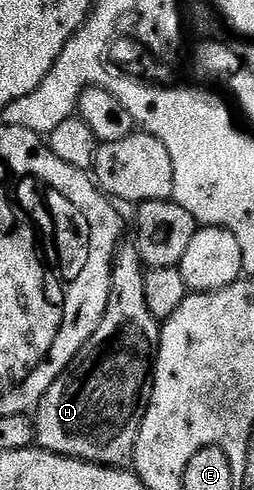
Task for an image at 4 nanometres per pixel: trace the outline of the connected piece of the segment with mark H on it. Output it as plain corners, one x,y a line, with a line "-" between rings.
121,242
116,245
106,314
102,314
98,330
94,330
92,337
82,346
72,367
53,382
34,409
35,443
47,452
84,460
87,464
101,464
103,468
118,468
133,459
144,411
148,409
156,350
160,347
161,325
146,307
145,271
144,261
135,243

